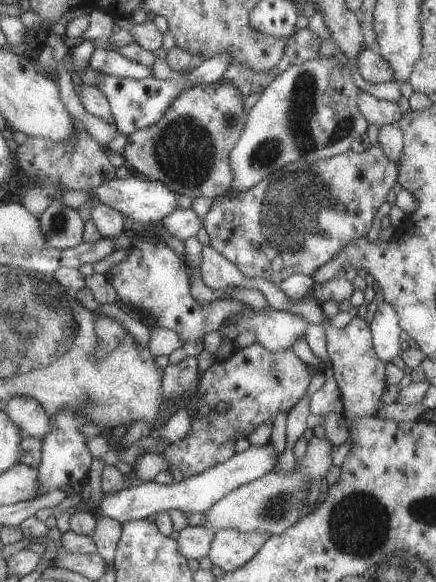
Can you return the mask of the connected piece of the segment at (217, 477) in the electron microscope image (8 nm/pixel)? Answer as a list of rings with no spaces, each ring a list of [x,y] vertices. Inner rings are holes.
[[[271,442],[256,448],[251,445],[248,450],[235,453],[229,461],[207,469],[205,472],[189,477],[185,481],[171,484],[161,484],[155,481],[142,482],[140,485],[129,487],[118,493],[105,495],[100,502],[98,511],[106,517],[117,519],[121,524],[125,521],[149,518],[161,511],[177,509],[183,512],[203,513],[216,502],[222,500],[232,490],[271,473],[275,466],[275,450]]]

